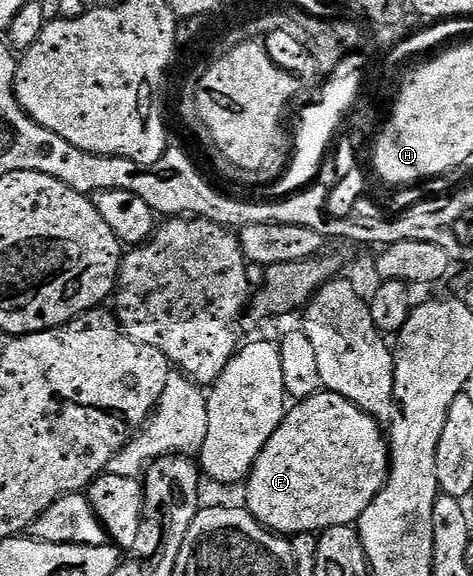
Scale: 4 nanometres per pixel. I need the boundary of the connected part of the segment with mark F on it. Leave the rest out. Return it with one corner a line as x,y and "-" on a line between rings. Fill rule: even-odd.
327,391
297,400
292,406
285,412
274,435
270,435
266,447
262,447
252,472
246,478
248,512
265,529
281,535
316,535
330,527
359,522
366,507
372,505
388,480
390,445
385,430
384,433
380,430
383,429
381,422
366,415
354,403
342,399
342,395

